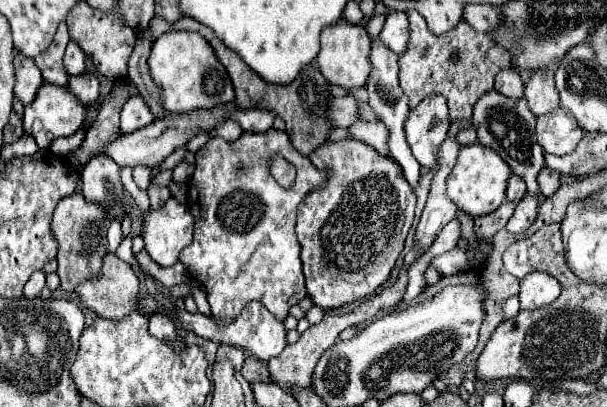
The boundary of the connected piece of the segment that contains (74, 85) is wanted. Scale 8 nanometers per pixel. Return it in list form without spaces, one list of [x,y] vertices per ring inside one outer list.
[[[83,72],[79,76],[71,76],[67,86],[79,98],[79,102],[85,104],[85,106],[93,104],[97,100],[97,96],[99,96],[99,80],[91,72]]]

